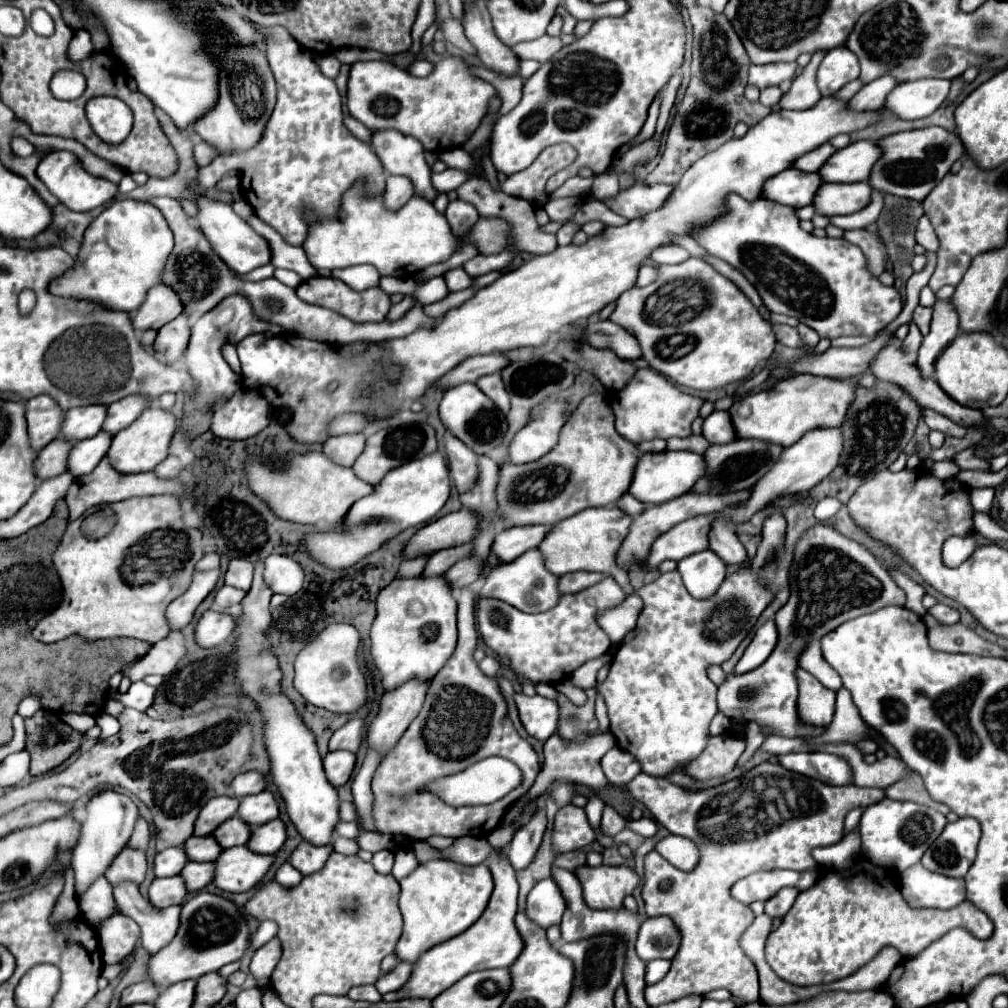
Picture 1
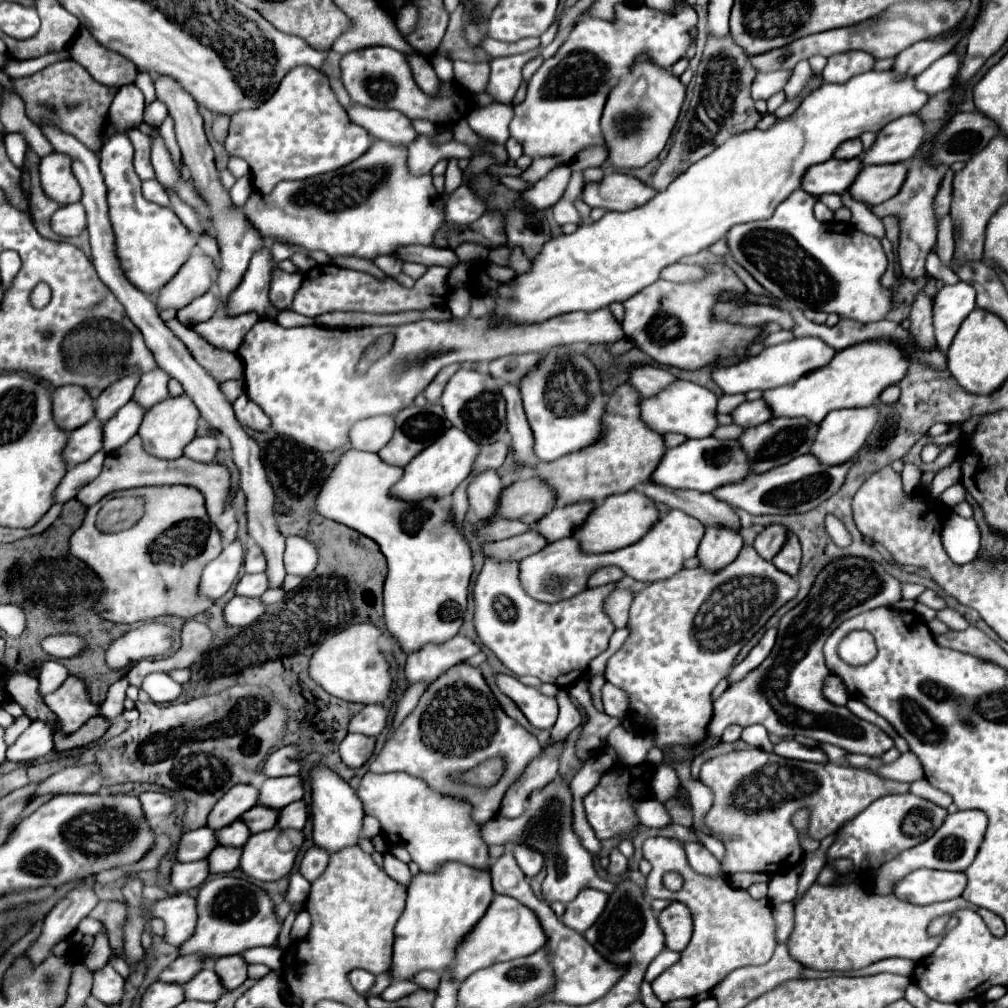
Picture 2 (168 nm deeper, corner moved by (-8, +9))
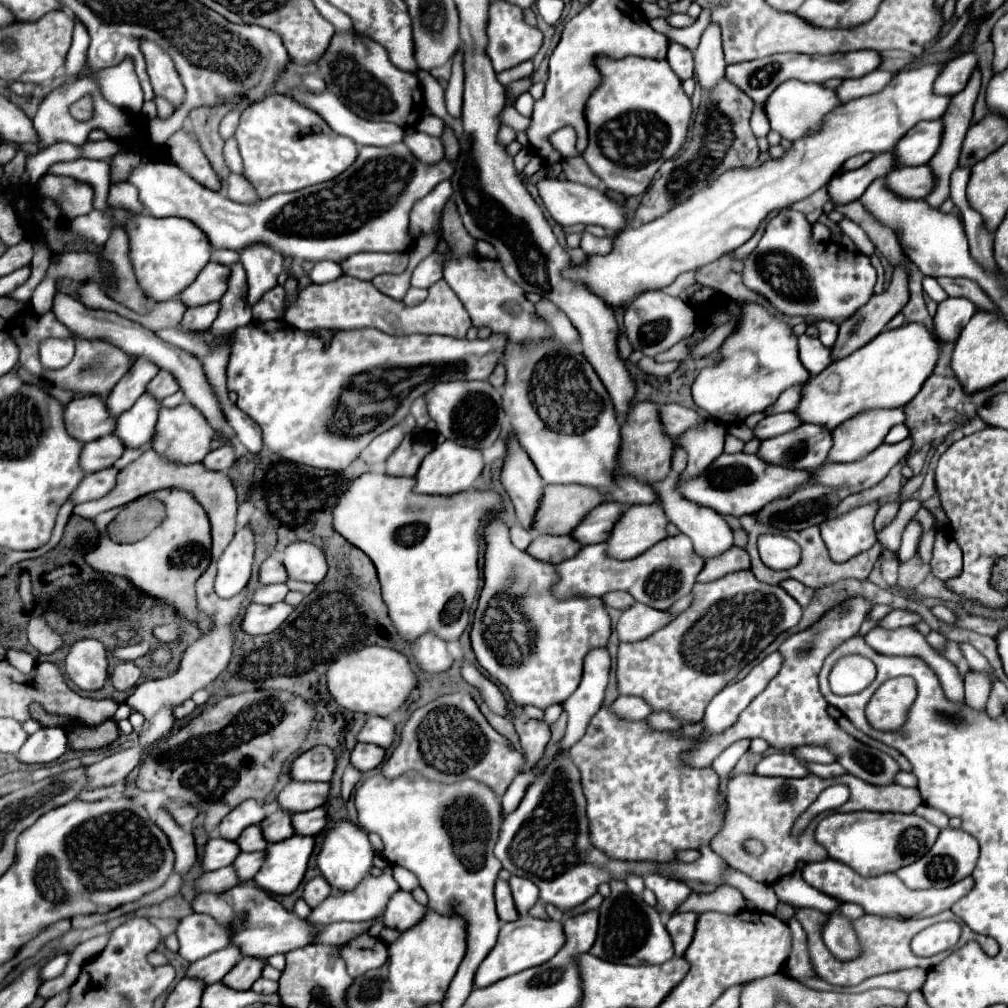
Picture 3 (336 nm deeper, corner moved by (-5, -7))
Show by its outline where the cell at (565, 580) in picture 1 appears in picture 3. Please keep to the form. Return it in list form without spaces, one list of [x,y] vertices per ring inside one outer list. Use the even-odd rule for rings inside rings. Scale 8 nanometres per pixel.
[[[608,592],[602,596],[602,602],[606,606],[612,606],[612,608],[618,608],[618,610],[626,610],[634,604],[634,598],[628,594],[628,592]]]

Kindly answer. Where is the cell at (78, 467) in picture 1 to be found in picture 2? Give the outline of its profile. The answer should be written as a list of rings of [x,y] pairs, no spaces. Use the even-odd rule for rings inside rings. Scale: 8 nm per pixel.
[[[129,400],[123,408],[119,408],[117,414],[105,422],[105,450],[113,452],[129,438],[133,438],[141,426],[145,412],[147,410],[135,400]]]

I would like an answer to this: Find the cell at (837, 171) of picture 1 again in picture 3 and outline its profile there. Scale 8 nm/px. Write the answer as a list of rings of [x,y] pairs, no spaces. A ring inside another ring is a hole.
[[[928,120],[924,124],[916,124],[896,144],[892,152],[896,152],[896,166],[920,166],[928,164],[928,160],[934,156],[934,152],[940,146],[940,136],[942,136],[942,120]]]

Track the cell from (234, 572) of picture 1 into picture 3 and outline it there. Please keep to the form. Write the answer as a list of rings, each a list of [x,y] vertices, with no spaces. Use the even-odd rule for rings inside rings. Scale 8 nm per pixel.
[[[266,558],[260,566],[260,574],[258,574],[258,580],[260,584],[278,584],[278,582],[286,582],[286,570],[284,566],[274,560],[274,558]]]

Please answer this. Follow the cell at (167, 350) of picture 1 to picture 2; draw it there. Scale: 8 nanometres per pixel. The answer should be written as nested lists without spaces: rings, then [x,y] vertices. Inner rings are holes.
[[[207,292],[199,298],[195,298],[191,304],[183,306],[179,312],[177,312],[177,320],[181,320],[181,324],[185,326],[193,326],[193,324],[199,324],[203,320],[209,320],[219,308],[219,300],[213,296],[213,292]]]

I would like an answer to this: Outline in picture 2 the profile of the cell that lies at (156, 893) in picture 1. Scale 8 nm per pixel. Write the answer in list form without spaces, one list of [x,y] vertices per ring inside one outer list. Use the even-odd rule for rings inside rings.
[[[197,860],[197,862],[187,862],[187,864],[177,862],[173,866],[171,884],[177,892],[187,892],[191,888],[201,886],[209,876],[211,876],[211,872],[209,872],[207,860]]]

